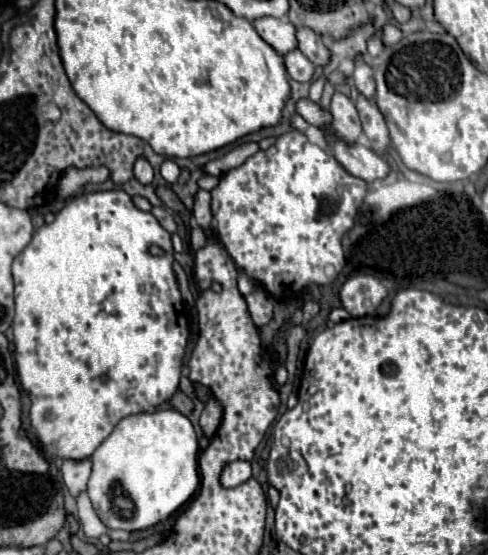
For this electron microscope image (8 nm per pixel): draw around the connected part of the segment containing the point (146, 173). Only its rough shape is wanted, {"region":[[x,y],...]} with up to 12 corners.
{"region":[[144,156],[134,166],[134,178],[140,184],[152,184],[154,170]]}

